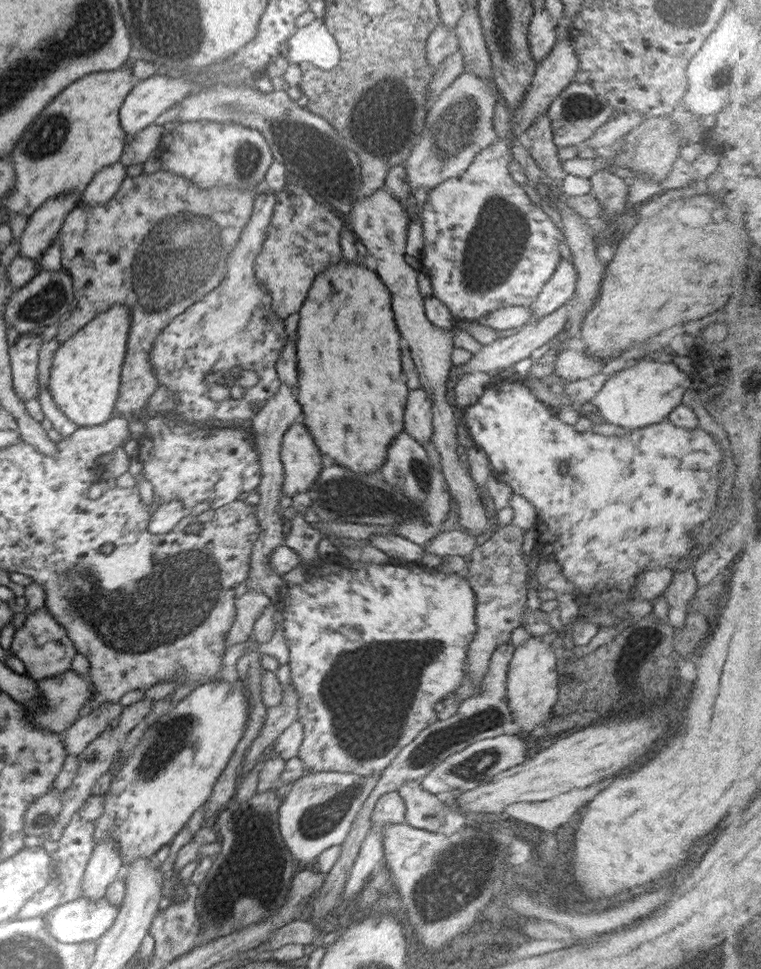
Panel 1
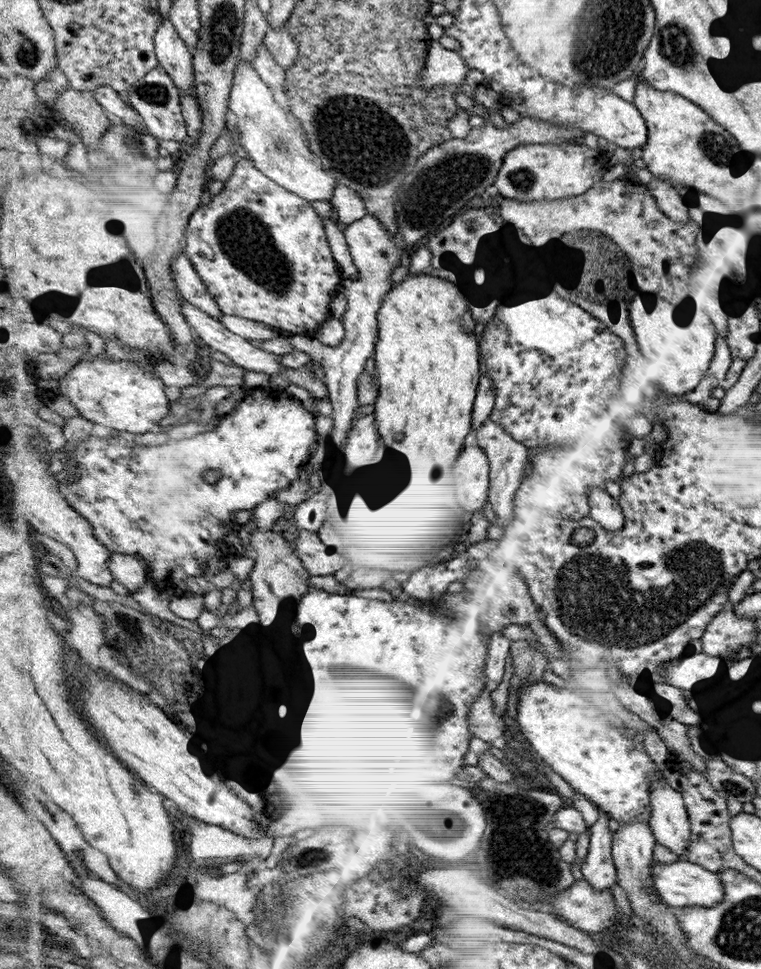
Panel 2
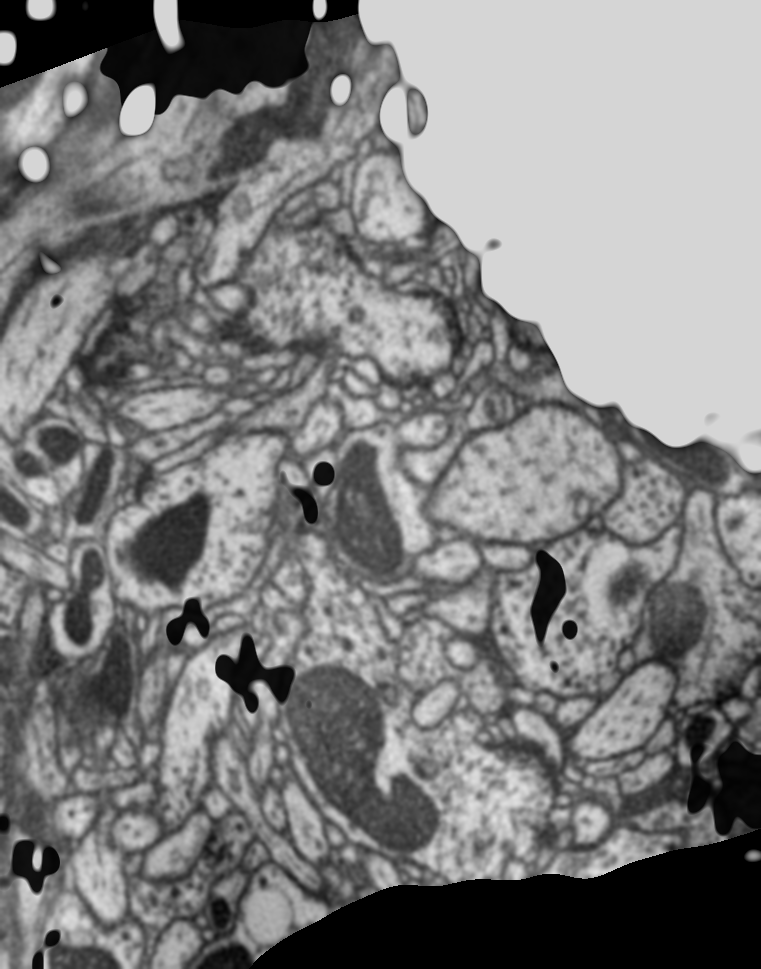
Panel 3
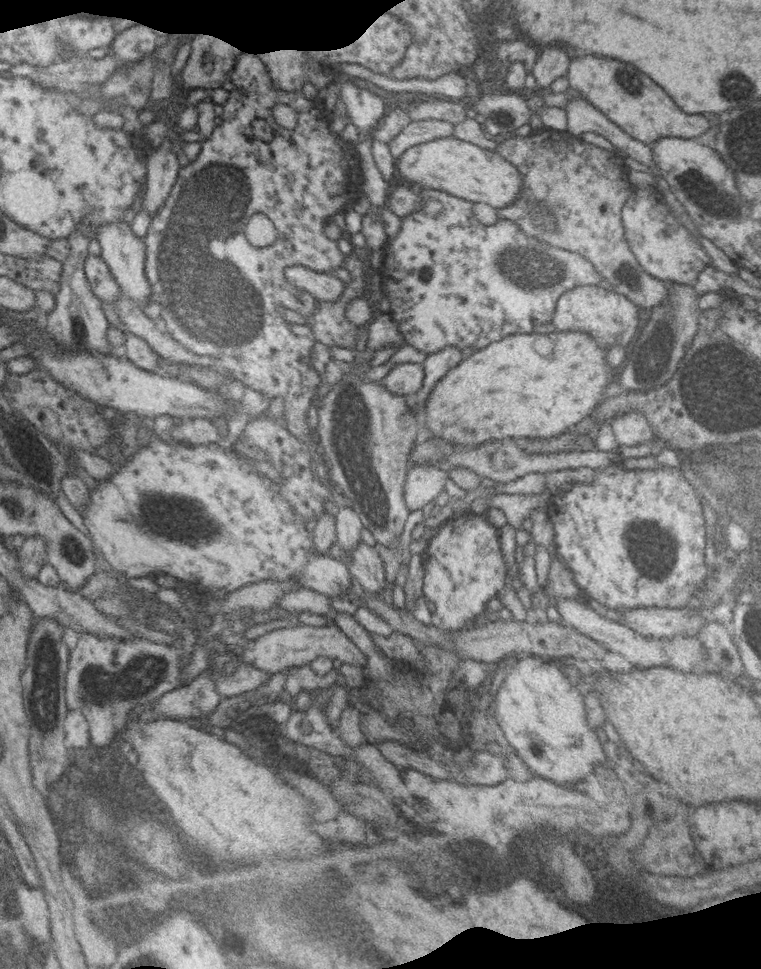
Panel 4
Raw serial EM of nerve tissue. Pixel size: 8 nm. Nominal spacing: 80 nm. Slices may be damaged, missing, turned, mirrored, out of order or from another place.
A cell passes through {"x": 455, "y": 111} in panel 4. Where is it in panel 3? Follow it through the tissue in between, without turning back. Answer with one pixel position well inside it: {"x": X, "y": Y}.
{"x": 646, "y": 777}

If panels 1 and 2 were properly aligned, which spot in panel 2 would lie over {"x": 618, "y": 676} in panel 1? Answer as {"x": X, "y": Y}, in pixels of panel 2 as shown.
{"x": 153, "y": 669}

